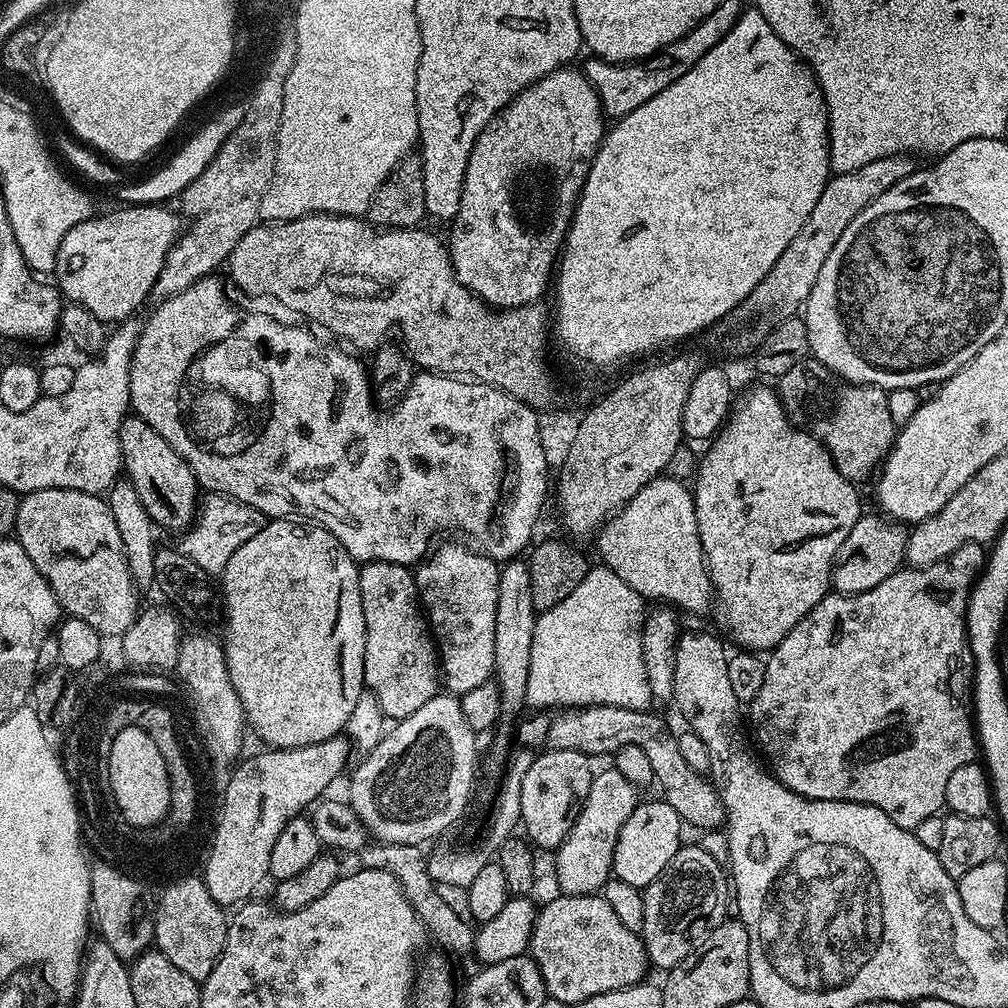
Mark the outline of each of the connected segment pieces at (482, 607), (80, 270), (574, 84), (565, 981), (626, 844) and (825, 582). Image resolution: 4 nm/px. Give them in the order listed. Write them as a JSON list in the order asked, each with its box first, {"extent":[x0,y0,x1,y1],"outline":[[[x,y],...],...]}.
[{"extent":[415,543,501,694],"outline":[[[467,543],[464,544],[444,544],[440,549],[437,547],[419,565],[418,571],[415,573],[417,585],[422,589],[422,607],[438,649],[442,684],[452,694],[463,694],[466,690],[474,690],[474,686],[489,683],[496,670],[494,614],[498,614],[498,582],[500,581],[501,565],[485,556],[483,551],[477,550]]]},{"extent":[54,203,182,322],"outline":[[[129,203],[119,207],[105,216],[96,214],[90,220],[78,222],[78,226],[74,226],[74,230],[70,230],[66,238],[62,238],[62,246],[58,246],[56,254],[54,280],[57,280],[55,283],[63,299],[78,306],[86,306],[86,310],[90,310],[94,318],[105,322],[129,319],[139,310],[140,303],[146,298],[149,299],[154,282],[166,262],[166,254],[176,244],[182,231],[181,217],[166,208],[168,206],[161,206],[159,203]]]},{"extent":[446,66,606,310],"outline":[[[565,66],[546,74],[541,80],[535,80],[529,88],[524,88],[516,94],[508,107],[502,109],[500,115],[488,123],[474,142],[474,150],[470,150],[470,162],[466,164],[466,178],[462,182],[462,198],[458,206],[456,219],[451,221],[452,237],[447,237],[446,247],[448,255],[452,257],[452,268],[456,271],[456,277],[464,286],[470,289],[474,295],[479,296],[485,304],[498,310],[505,308],[517,308],[520,305],[537,303],[544,291],[549,291],[554,280],[554,269],[562,255],[564,239],[568,237],[568,229],[572,226],[572,216],[576,212],[576,204],[580,200],[580,191],[584,189],[584,183],[588,177],[588,171],[592,160],[600,152],[600,143],[606,135],[606,117],[604,107],[600,104],[598,94],[594,86],[584,77],[583,71],[576,66]]]},{"extent":[530,894,650,1006],"outline":[[[556,894],[536,913],[530,955],[542,974],[549,997],[565,1006],[574,1006],[603,992],[629,988],[641,983],[650,972],[641,933],[622,926],[602,894]]]},{"extent":[612,798,682,889],"outline":[[[663,798],[637,803],[634,814],[626,818],[626,826],[616,839],[614,858],[612,859],[612,876],[622,882],[630,882],[630,886],[646,889],[666,870],[666,866],[674,858],[674,854],[682,846],[680,840],[682,821],[680,816]]]},{"extent":[694,387,862,654],"outline":[[[775,387],[756,388],[741,404],[739,401],[722,433],[713,439],[711,444],[712,449],[705,456],[699,457],[694,477],[696,517],[698,518],[698,534],[704,551],[704,563],[707,564],[708,576],[712,579],[716,610],[722,613],[722,622],[730,629],[730,636],[736,643],[735,647],[764,654],[775,648],[778,642],[782,642],[782,638],[786,638],[786,634],[790,630],[794,630],[796,623],[802,618],[806,618],[806,614],[810,614],[810,610],[814,610],[814,606],[818,606],[820,599],[829,595],[832,588],[832,567],[836,561],[838,550],[842,546],[842,542],[846,542],[846,534],[850,534],[850,530],[854,530],[854,522],[858,522],[862,515],[860,496],[856,493],[857,485],[836,469],[832,455],[825,450],[823,444],[811,432],[793,424],[788,419],[788,413],[784,411],[784,404],[781,403]]]}]

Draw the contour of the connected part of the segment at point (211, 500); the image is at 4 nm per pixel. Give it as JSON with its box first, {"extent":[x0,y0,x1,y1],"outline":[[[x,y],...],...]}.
{"extent":[178,494,266,574],"outline":[[[208,494],[203,497],[194,523],[183,533],[184,541],[178,544],[181,552],[198,564],[209,574],[223,573],[226,562],[242,542],[254,538],[258,530],[262,530],[266,517],[258,510],[246,506],[237,500],[229,500],[227,496]]]}

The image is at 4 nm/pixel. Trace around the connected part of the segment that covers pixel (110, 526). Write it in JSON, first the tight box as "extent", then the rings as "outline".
{"extent":[14,488,138,637],"outline":[[[69,488],[23,493],[16,506],[14,536],[22,550],[30,554],[30,562],[38,566],[68,616],[90,622],[101,636],[120,637],[127,631],[138,612],[137,585],[126,566],[112,508],[103,495]]]}

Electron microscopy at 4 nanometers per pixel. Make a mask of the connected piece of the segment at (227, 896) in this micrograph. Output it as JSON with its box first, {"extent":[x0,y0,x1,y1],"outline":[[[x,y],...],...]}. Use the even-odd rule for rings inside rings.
{"extent":[204,735,350,906],"outline":[[[338,735],[330,737],[326,742],[301,748],[261,750],[256,758],[243,763],[243,768],[236,772],[235,780],[228,787],[228,804],[222,805],[220,836],[214,837],[212,864],[205,868],[204,885],[210,890],[210,898],[214,898],[214,902],[232,900],[239,906],[253,895],[251,892],[268,876],[270,850],[274,850],[278,834],[282,834],[282,830],[293,818],[315,805],[327,793],[324,791],[343,774],[344,767],[346,772],[349,767],[348,748],[350,749],[349,741],[343,735]]]}

